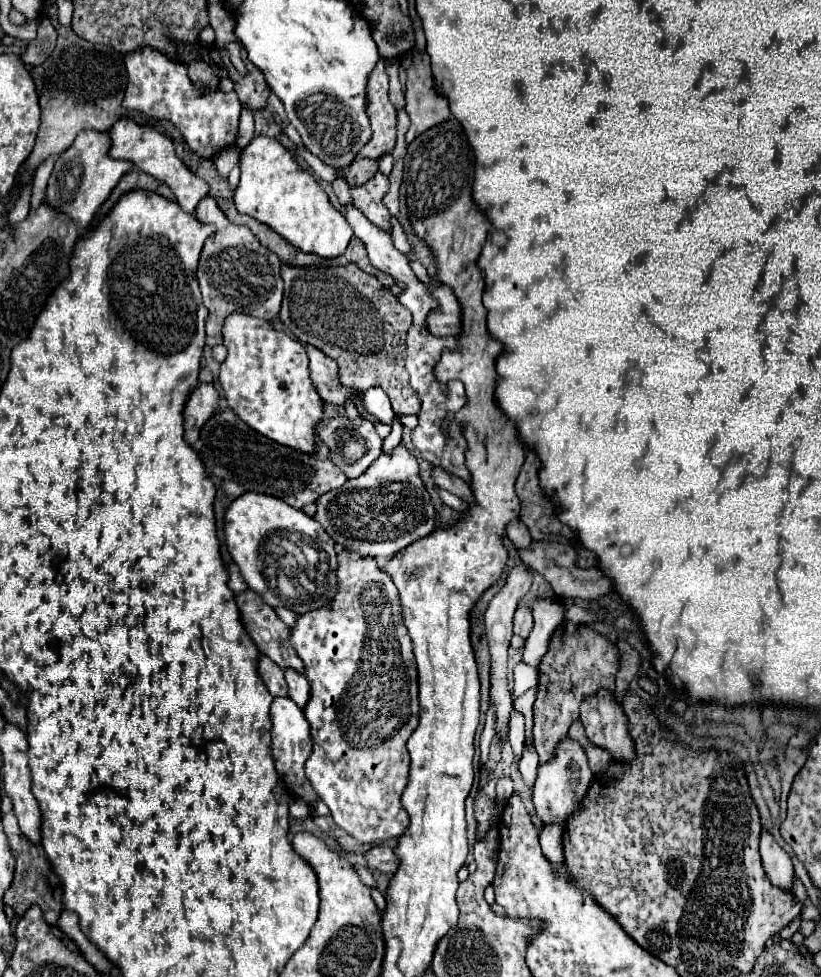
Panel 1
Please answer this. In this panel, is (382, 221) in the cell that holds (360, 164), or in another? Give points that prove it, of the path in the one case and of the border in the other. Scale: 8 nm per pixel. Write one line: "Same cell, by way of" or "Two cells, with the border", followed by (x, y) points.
Two cells, with the border (348, 185), (355, 185), (356, 187), (366, 185), (371, 178), (375, 177), (378, 171)

